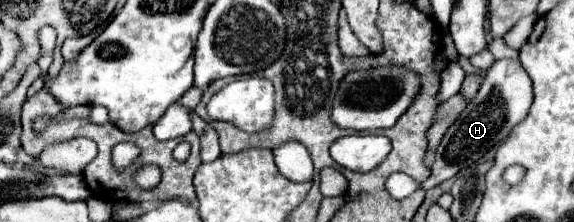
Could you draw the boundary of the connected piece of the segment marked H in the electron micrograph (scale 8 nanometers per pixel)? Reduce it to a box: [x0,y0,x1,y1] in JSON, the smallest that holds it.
[385,58,532,200]

